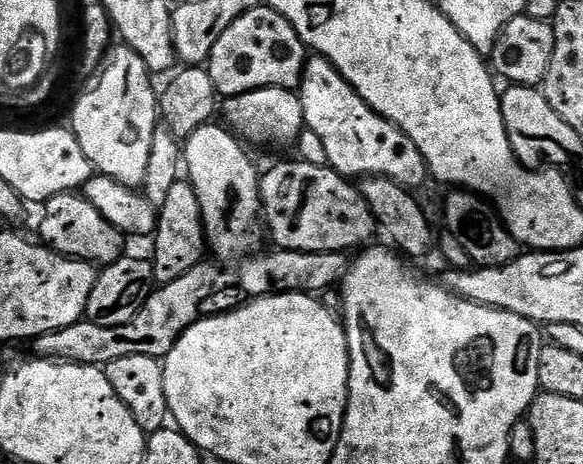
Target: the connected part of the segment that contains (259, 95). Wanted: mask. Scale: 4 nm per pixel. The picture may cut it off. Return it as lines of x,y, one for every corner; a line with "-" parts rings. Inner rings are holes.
261,87
243,95
229,96
221,104
225,126
239,140
258,147
286,147
297,144
298,135
304,130
304,109
297,90
289,87

